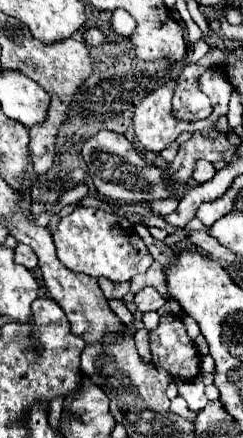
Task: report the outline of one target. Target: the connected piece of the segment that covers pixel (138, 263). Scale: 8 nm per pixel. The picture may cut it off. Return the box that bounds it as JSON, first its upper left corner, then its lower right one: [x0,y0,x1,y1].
[54,208,154,282]

